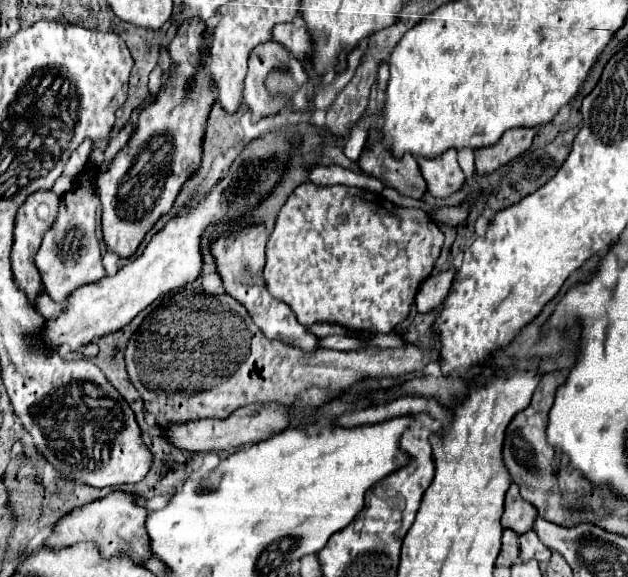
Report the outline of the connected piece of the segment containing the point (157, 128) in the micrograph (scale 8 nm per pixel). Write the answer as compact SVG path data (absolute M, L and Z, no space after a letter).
M189 19L189 23L183 23L177 29L175 39L169 43L169 53L171 53L171 59L175 63L171 73L169 73L169 79L165 81L161 93L153 101L153 105L149 105L141 111L137 129L131 137L131 143L127 143L127 147L117 153L117 157L113 159L107 173L101 175L101 179L97 181L99 199L101 199L101 205L103 205L103 213L101 213L103 241L107 245L107 251L111 251L111 253L115 253L123 259L131 257L137 251L145 233L155 225L155 221L163 213L167 213L171 209L181 185L185 183L185 179L199 165L201 139L203 139L203 133L205 133L207 115L209 115L211 105L217 99L215 83L201 69L201 61L199 61L199 47L201 47L205 29L207 29L207 25L201 23L201 21L195 21L195 19Z

